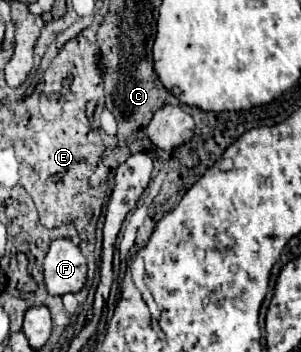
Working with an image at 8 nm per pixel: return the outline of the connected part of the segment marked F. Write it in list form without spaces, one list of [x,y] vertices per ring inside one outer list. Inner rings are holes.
[[[56,239],[44,257],[48,295],[78,293],[86,281],[86,257],[70,239]]]

